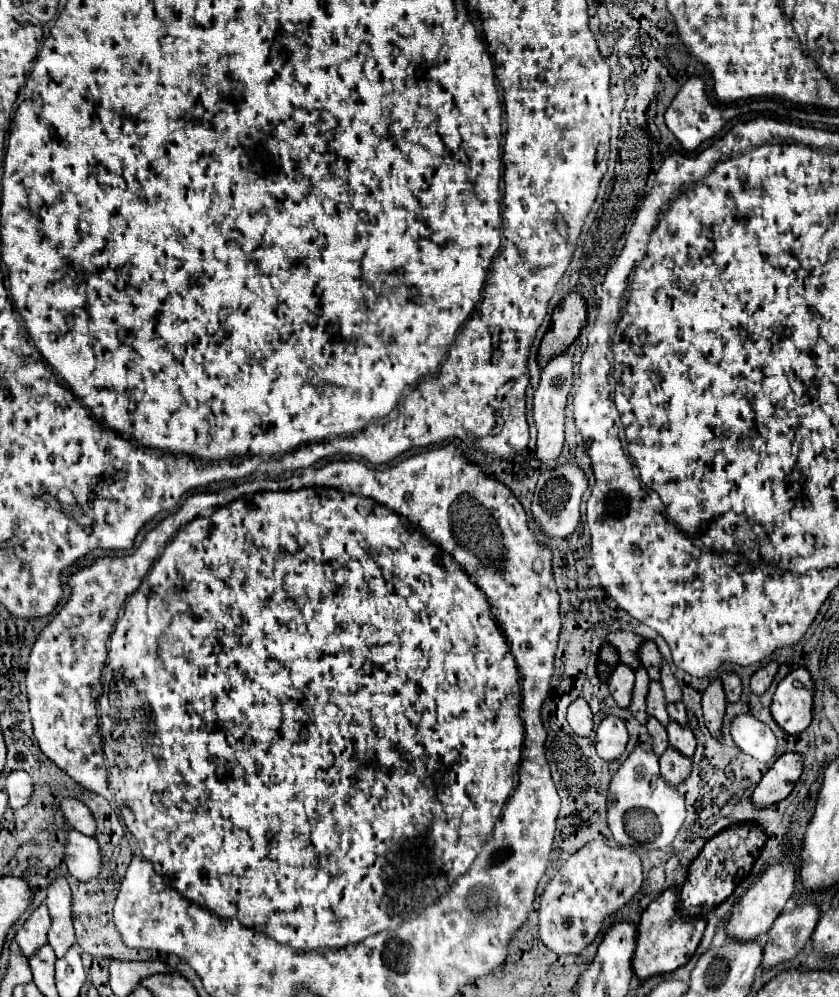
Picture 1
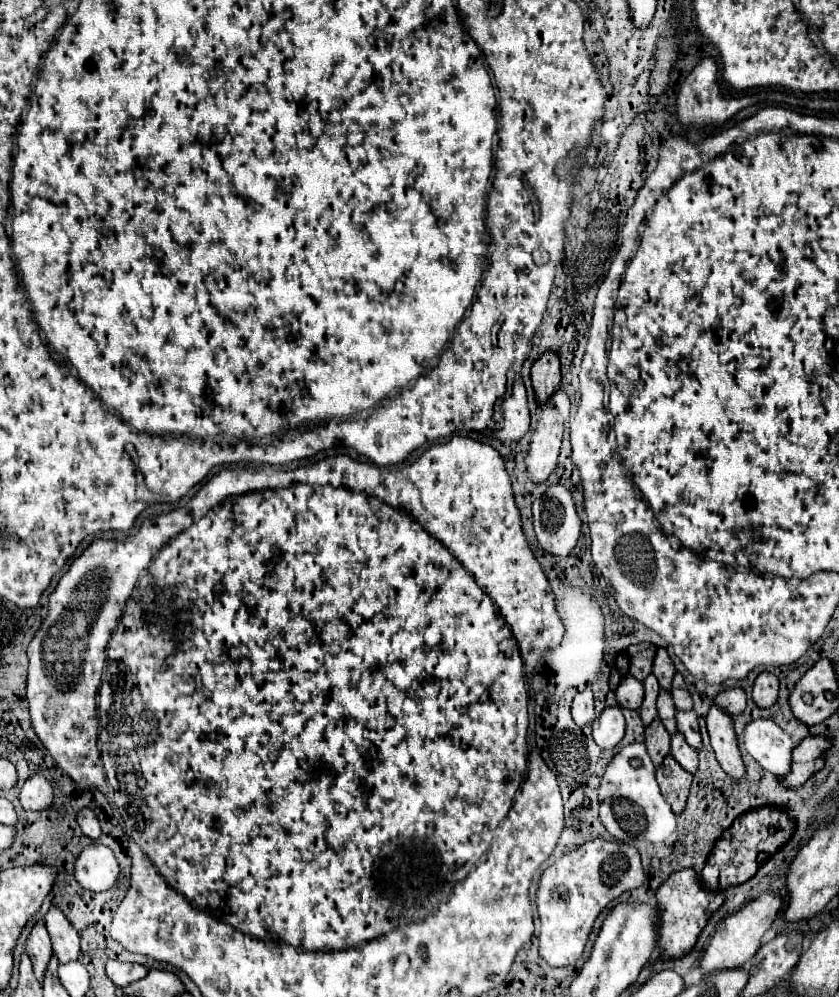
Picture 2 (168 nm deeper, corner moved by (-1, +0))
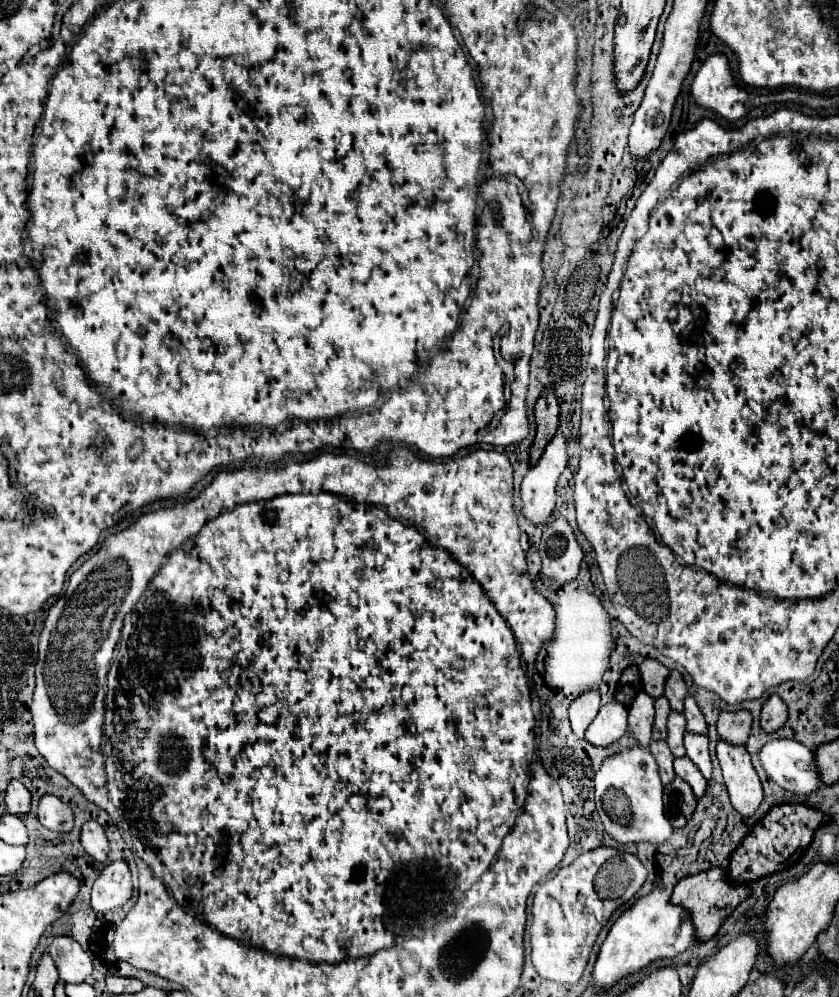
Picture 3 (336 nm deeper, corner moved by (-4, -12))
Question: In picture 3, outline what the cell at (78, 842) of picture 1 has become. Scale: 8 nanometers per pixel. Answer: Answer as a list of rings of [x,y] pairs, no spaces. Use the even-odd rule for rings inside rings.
[[[114,861],[102,869],[92,887],[92,909],[104,913],[124,905],[132,895],[130,869],[126,861]]]

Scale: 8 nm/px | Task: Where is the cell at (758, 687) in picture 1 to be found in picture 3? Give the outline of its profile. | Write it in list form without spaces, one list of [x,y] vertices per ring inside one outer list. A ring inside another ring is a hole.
[[[770,695],[760,713],[760,727],[766,733],[772,733],[780,729],[786,723],[786,719],[788,719],[788,711],[786,711],[784,701],[778,695]]]

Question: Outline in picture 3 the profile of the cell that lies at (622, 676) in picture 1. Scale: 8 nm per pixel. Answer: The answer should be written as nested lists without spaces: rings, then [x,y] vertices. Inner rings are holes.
[[[640,691],[630,705],[628,725],[642,747],[648,747],[648,743],[650,743],[652,719],[654,719],[654,699],[650,695],[646,695],[644,691]]]

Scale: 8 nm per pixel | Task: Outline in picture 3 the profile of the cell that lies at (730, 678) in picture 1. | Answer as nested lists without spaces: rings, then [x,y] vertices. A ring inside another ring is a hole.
[[[746,709],[740,711],[722,711],[716,723],[718,735],[722,739],[726,739],[728,743],[734,745],[744,745],[750,733],[750,725],[752,725],[752,715]]]

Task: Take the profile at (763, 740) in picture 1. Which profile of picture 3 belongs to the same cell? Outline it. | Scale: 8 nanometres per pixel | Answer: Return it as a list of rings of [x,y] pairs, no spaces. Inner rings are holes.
[[[770,739],[758,753],[758,759],[772,781],[790,793],[810,793],[822,787],[814,755],[802,743],[792,739]]]

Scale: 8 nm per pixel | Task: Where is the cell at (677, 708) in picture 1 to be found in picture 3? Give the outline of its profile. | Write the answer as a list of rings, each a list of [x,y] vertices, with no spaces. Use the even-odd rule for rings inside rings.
[[[688,731],[684,735],[684,747],[686,747],[686,755],[690,757],[690,761],[700,769],[700,773],[706,779],[710,779],[712,777],[712,763],[710,763],[710,755],[708,755],[708,737]]]

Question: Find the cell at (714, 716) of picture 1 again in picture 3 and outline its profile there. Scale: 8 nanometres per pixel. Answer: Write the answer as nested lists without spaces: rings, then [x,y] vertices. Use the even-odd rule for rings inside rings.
[[[718,739],[716,755],[734,809],[742,815],[752,815],[762,803],[762,785],[752,767],[746,747]]]

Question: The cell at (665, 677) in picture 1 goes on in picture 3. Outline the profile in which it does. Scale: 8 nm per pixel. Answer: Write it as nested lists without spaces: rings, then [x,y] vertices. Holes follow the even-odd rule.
[[[688,695],[684,699],[684,717],[686,717],[686,729],[692,731],[692,733],[702,733],[706,735],[708,729],[706,729],[706,721],[696,705],[696,699],[692,695]]]

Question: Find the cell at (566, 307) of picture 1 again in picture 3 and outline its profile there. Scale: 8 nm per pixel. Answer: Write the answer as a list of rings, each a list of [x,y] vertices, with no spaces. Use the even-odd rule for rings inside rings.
[[[552,389],[544,391],[536,401],[536,425],[536,439],[530,447],[530,463],[540,459],[546,443],[552,439],[560,425],[560,401]]]

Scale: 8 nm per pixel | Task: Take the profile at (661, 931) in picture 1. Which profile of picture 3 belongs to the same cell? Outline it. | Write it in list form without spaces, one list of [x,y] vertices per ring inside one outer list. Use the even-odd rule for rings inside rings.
[[[712,867],[710,871],[702,871],[698,875],[684,877],[682,881],[678,881],[670,903],[680,905],[690,913],[692,925],[696,929],[696,939],[700,943],[704,943],[716,935],[716,931],[724,923],[724,919],[738,907],[738,903],[742,903],[748,897],[748,893],[750,893],[750,889],[746,885],[732,885],[722,869]]]

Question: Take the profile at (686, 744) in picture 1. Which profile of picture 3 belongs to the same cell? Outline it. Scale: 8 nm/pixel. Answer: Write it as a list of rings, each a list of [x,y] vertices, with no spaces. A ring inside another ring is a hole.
[[[676,757],[674,759],[674,771],[676,771],[678,777],[682,777],[692,787],[696,797],[704,795],[706,779],[700,775],[700,771],[694,767],[694,763],[688,757]]]

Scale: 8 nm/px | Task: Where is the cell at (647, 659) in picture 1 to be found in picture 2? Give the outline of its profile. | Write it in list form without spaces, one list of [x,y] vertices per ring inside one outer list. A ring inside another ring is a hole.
[[[657,649],[655,661],[653,661],[653,675],[659,679],[661,689],[671,691],[671,683],[673,683],[673,675],[675,675],[675,665],[669,657],[669,653],[665,649]]]

